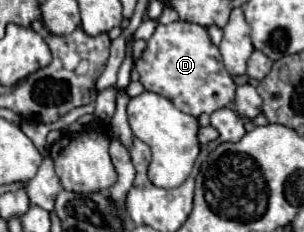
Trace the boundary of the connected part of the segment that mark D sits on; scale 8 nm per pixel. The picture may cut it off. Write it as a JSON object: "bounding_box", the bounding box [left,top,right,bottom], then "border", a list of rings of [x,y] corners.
{"bounding_box":[134,21,236,119],"border":[[[174,21],[168,25],[158,23],[142,57],[134,63],[134,69],[140,73],[140,81],[146,91],[164,95],[180,111],[196,119],[234,103],[236,83],[226,73],[218,47],[210,43],[206,29],[200,25],[190,25],[184,21]]]}

